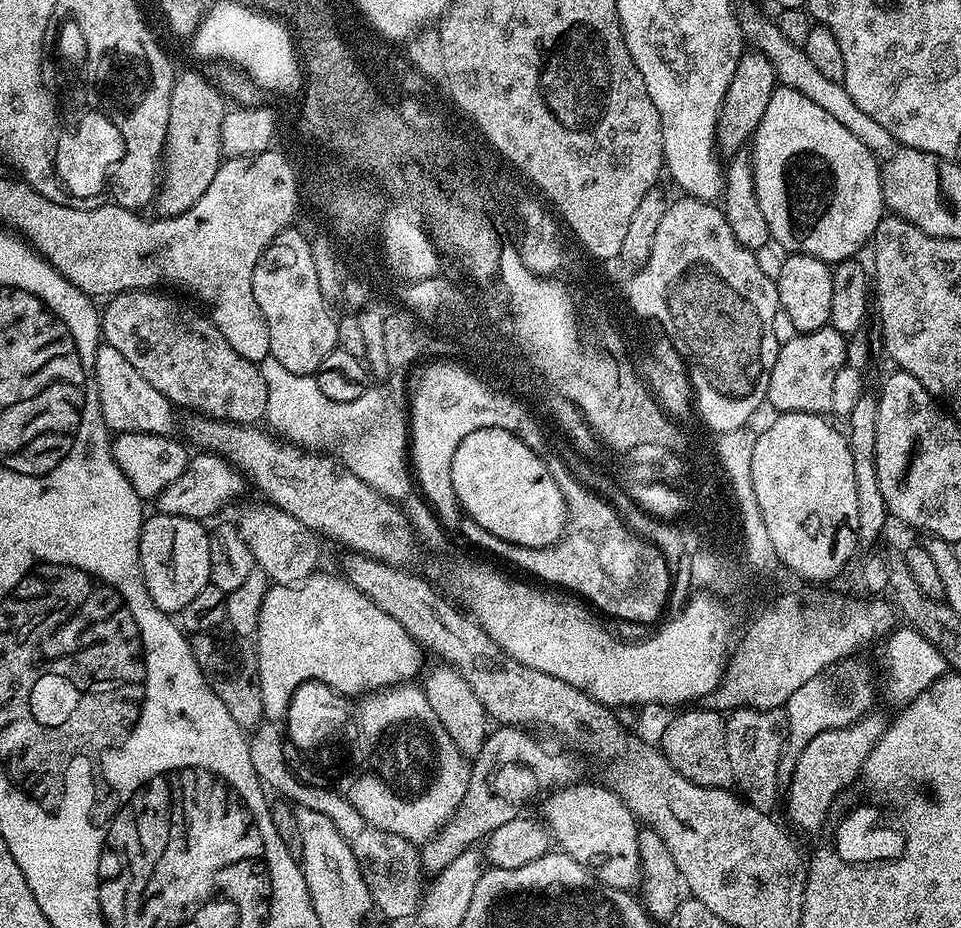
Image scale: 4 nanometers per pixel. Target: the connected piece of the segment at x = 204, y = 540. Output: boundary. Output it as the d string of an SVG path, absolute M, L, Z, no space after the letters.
M152 514L140 527L140 569L146 590L163 612L178 614L209 583L209 529L198 520L181 516Z

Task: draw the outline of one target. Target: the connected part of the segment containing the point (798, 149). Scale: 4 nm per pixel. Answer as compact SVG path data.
M783 86L773 90L751 137L750 155L754 190L758 194L758 206L766 217L766 226L770 226L771 243L781 244L785 253L813 256L835 266L841 260L853 259L856 251L875 236L878 222L886 212L877 157L833 115L806 98L805 94Z

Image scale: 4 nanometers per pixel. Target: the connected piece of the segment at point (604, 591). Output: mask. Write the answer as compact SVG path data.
M563 462L551 465L552 477L558 482L564 499L566 523L563 526L562 538L545 548L512 545L511 567L521 568L548 584L557 584L560 588L569 588L577 592L585 601L593 600L604 612L617 616L620 620L633 620L636 624L648 624L661 619L672 587L673 573L668 561L656 547L655 543L640 545L640 540L631 532L619 512L600 495L595 495L576 479L571 469Z

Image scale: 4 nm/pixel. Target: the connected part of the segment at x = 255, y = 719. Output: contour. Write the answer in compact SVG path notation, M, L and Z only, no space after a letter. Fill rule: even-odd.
M197 632L191 637L192 653L198 662L198 670L208 679L208 684L222 698L222 706L230 710L234 722L241 730L257 728L264 720L264 707L260 683L256 677L256 657L240 644L219 640L216 634Z

